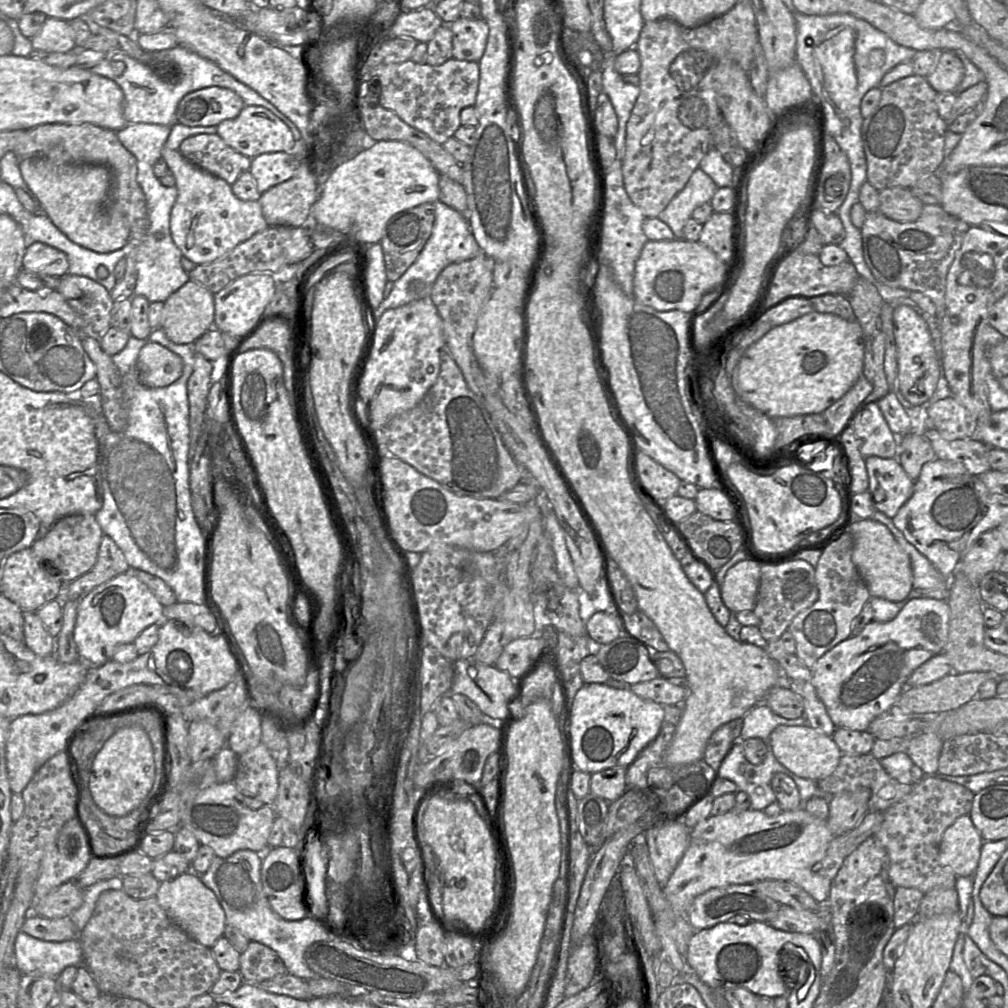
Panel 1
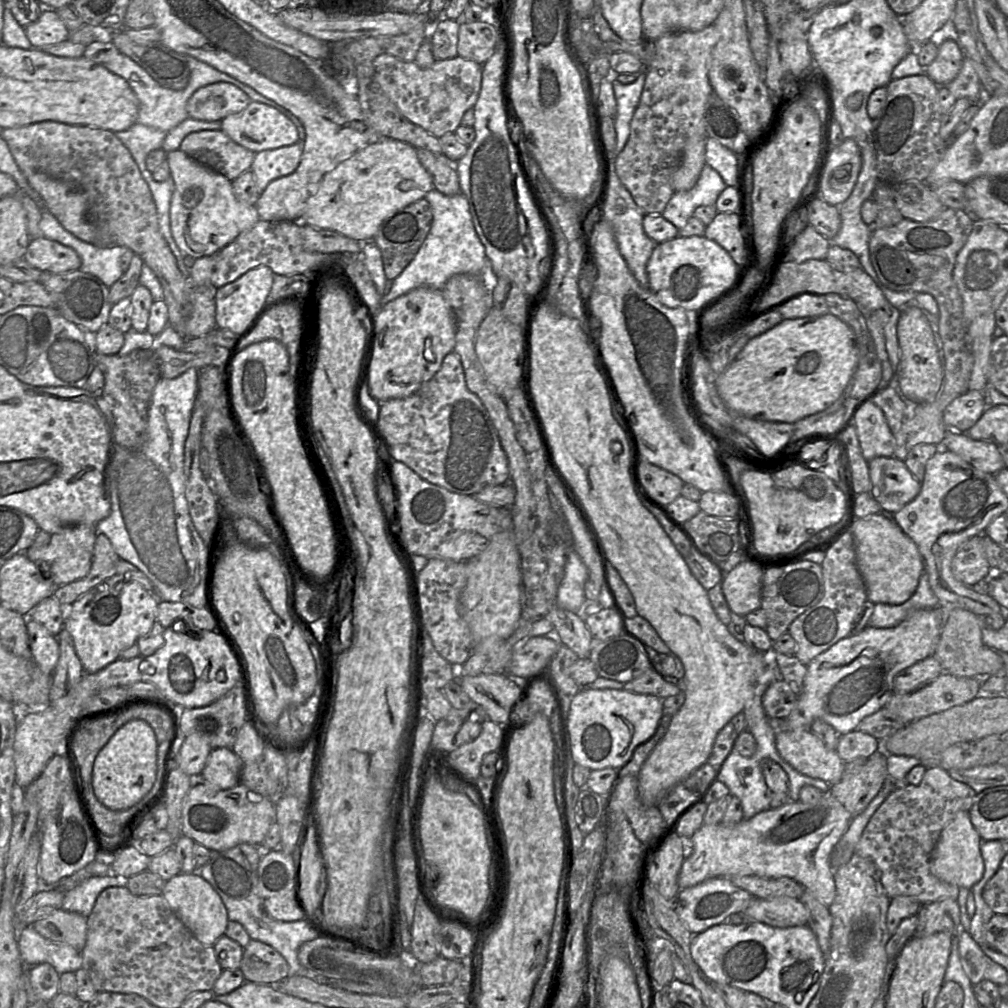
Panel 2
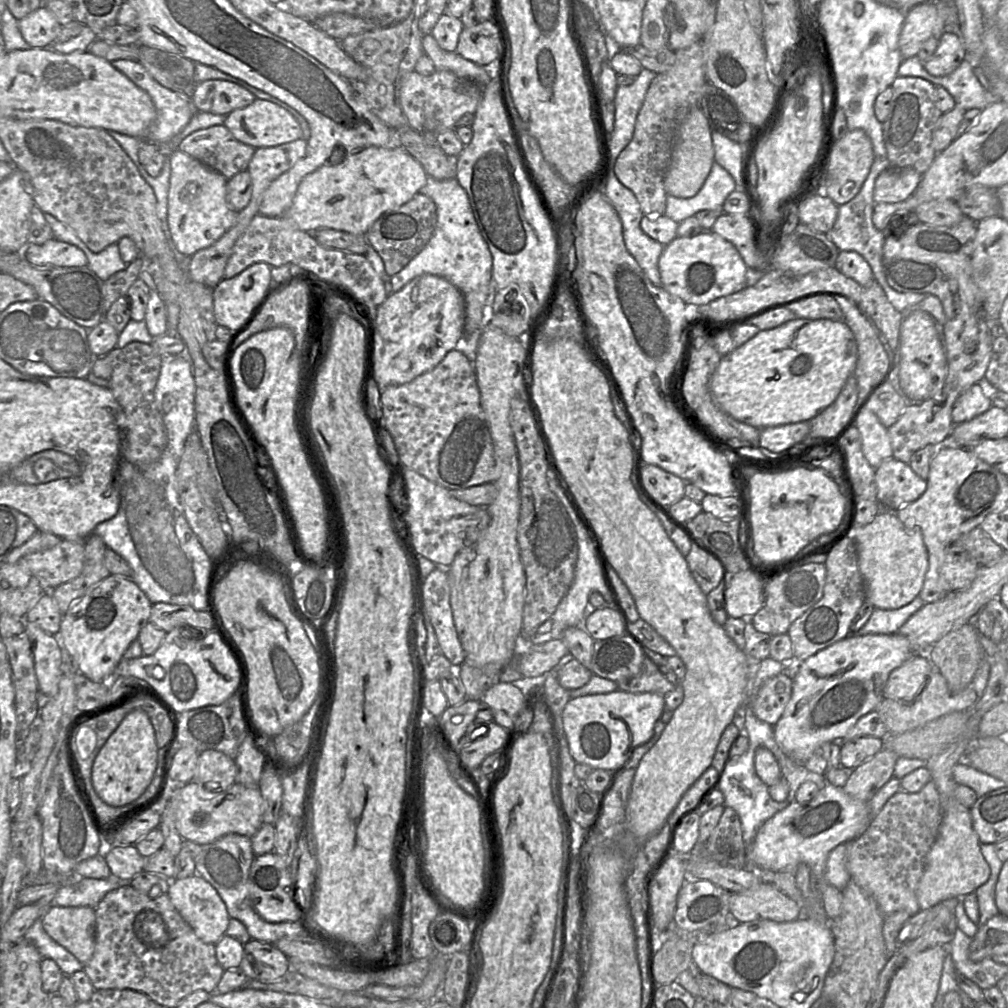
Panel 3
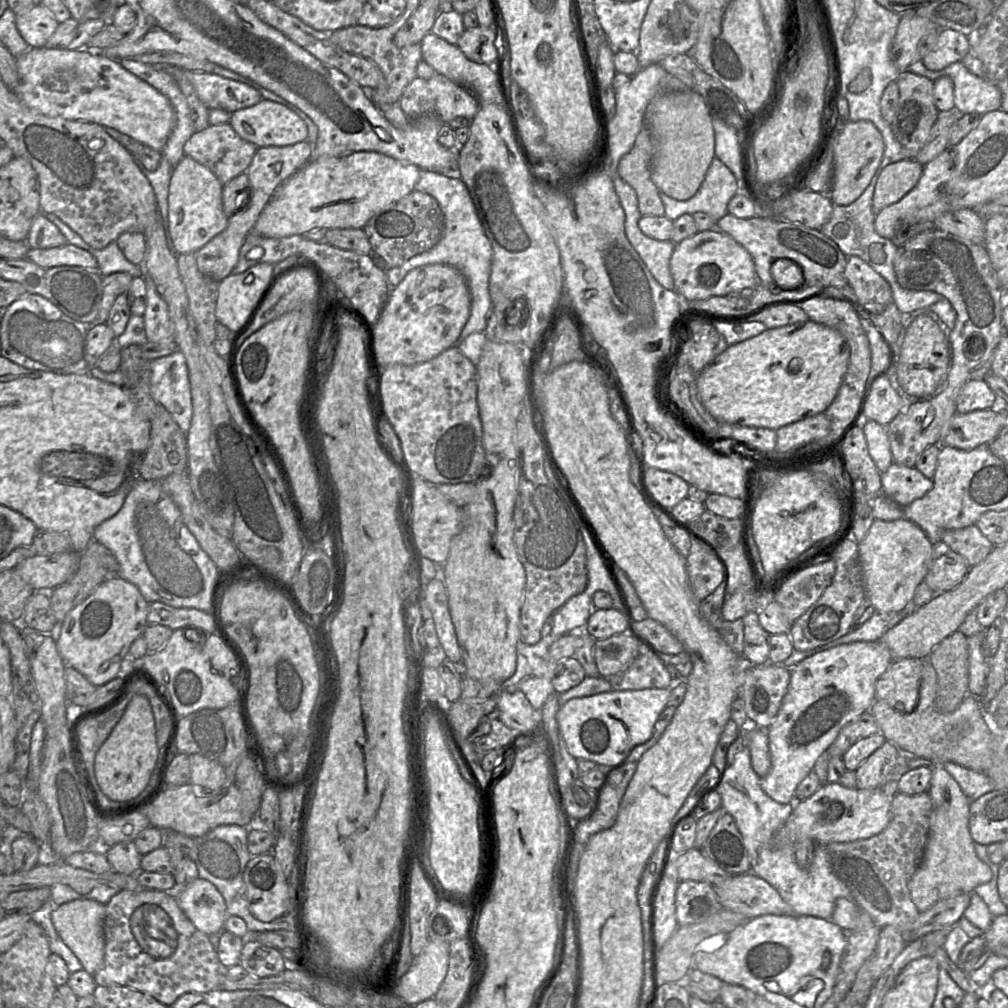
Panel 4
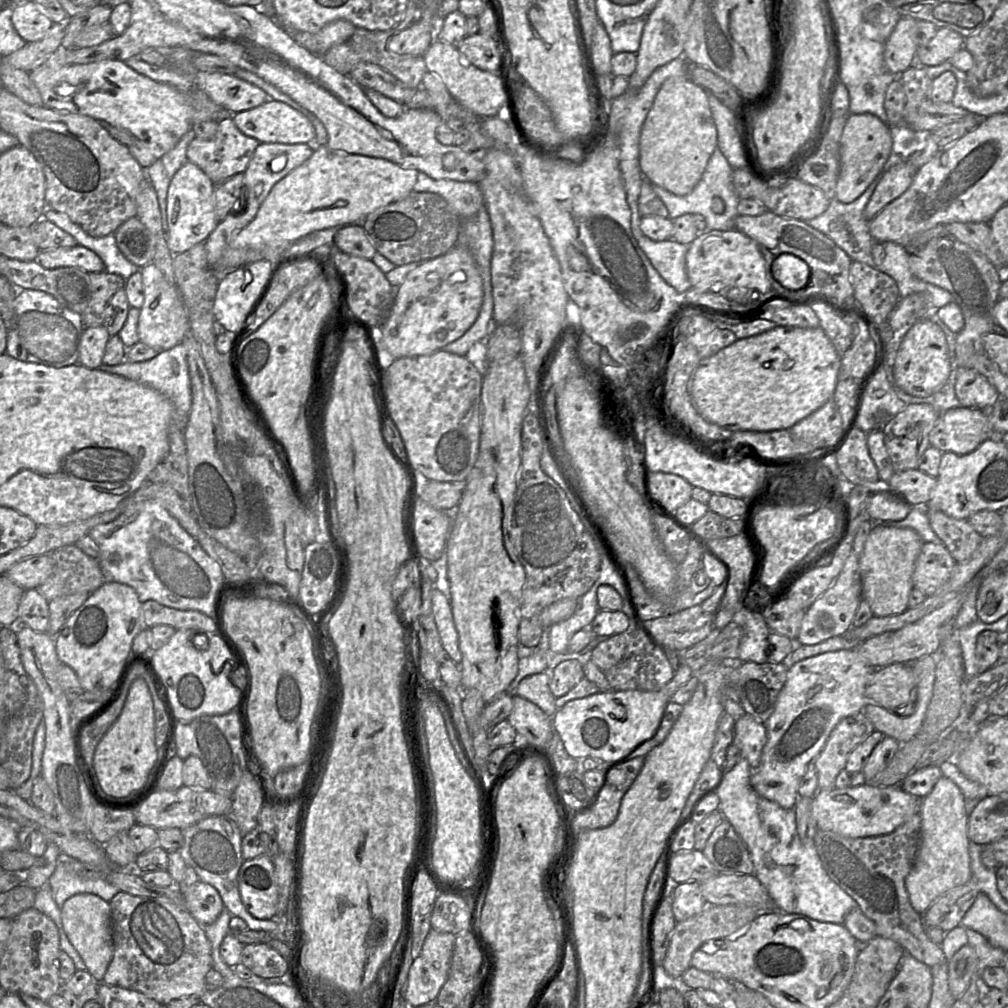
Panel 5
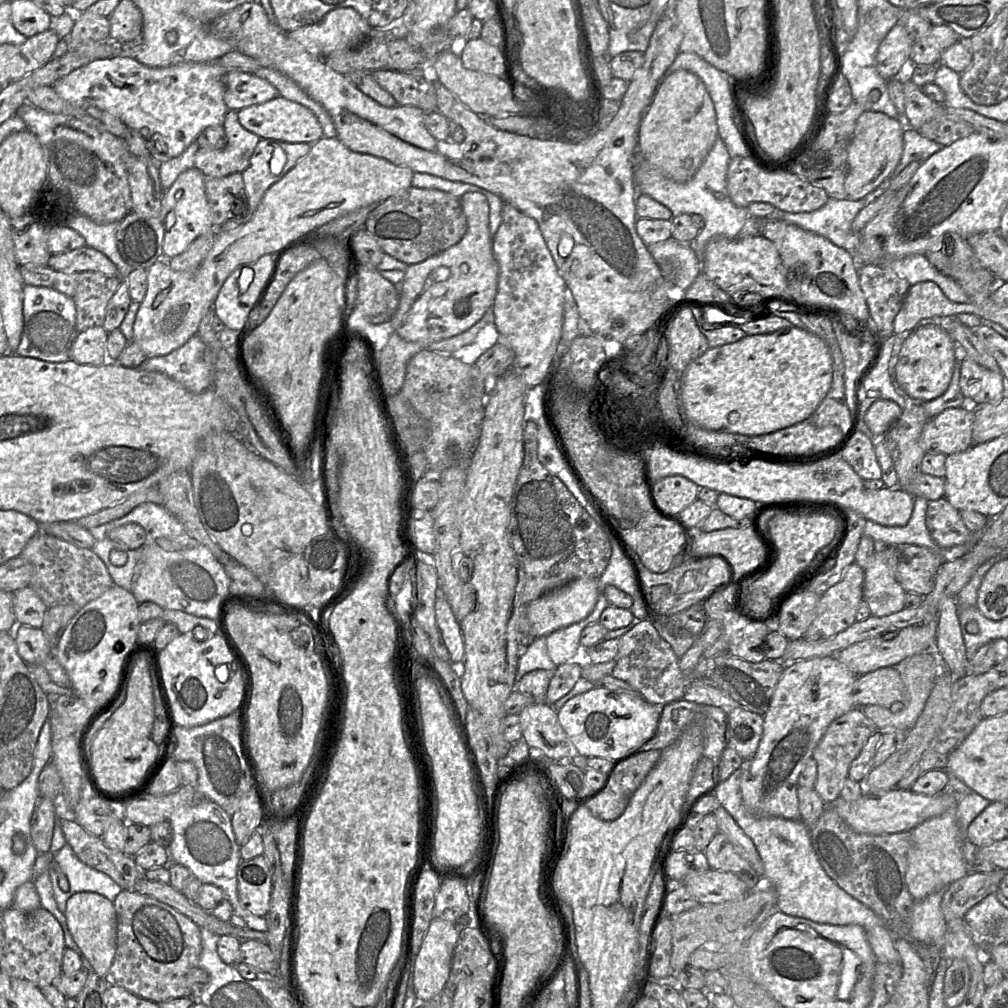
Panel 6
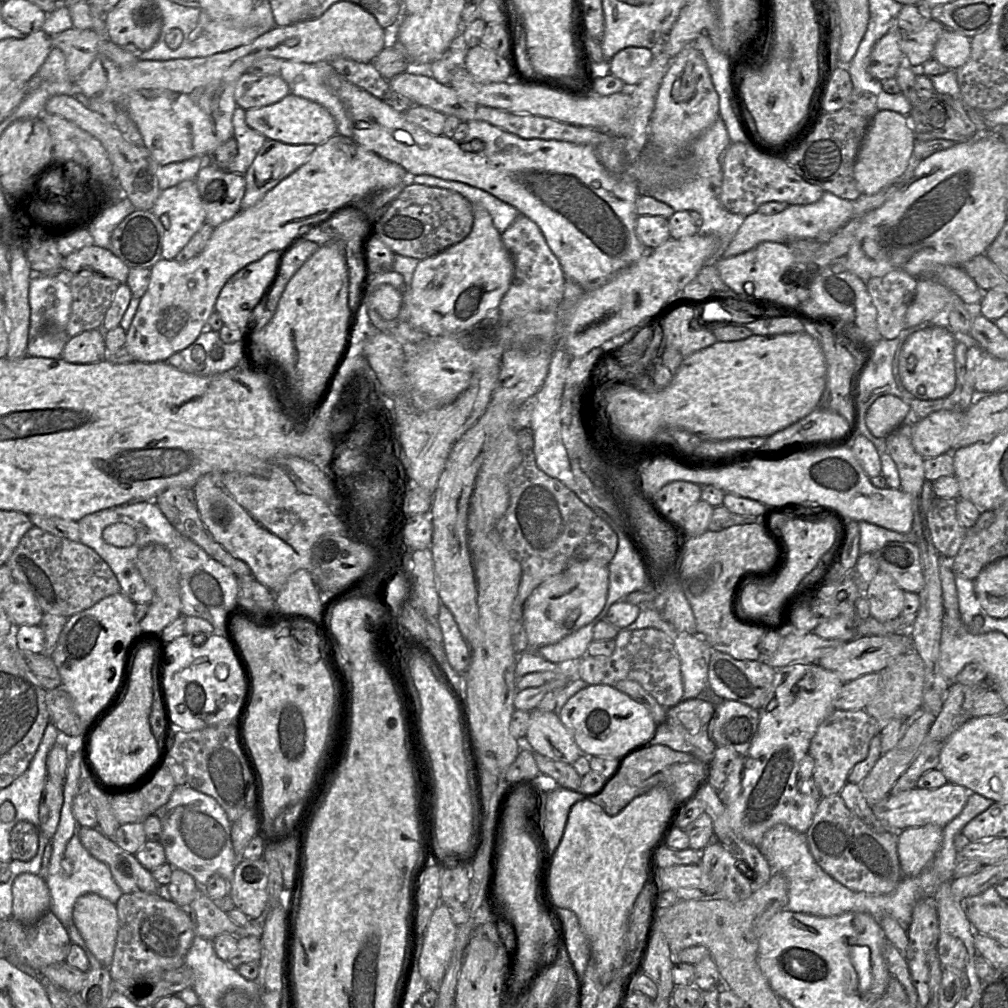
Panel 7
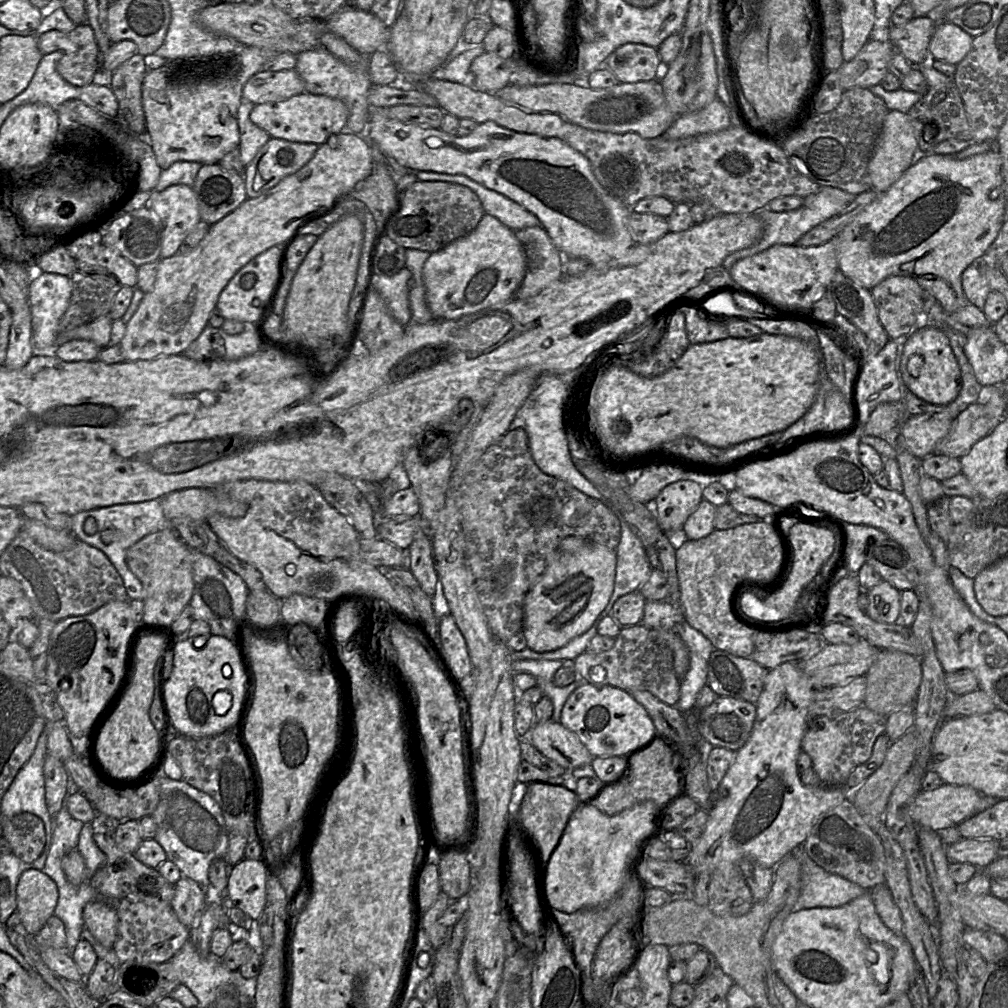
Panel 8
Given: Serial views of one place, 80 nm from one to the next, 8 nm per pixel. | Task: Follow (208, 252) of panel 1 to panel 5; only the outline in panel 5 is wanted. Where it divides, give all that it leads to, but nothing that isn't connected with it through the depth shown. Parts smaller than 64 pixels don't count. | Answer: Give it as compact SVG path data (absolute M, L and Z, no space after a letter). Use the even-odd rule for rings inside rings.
M186 161L170 180L167 192L167 246L172 254L203 243L218 225L214 209L215 184L195 164Z

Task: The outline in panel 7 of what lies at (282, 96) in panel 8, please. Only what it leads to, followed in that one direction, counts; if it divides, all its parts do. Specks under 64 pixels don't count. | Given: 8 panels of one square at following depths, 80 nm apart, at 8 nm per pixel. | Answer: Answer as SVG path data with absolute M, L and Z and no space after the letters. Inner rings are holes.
M245 73L237 81L234 99L244 110L274 104L290 94L288 84L279 75Z

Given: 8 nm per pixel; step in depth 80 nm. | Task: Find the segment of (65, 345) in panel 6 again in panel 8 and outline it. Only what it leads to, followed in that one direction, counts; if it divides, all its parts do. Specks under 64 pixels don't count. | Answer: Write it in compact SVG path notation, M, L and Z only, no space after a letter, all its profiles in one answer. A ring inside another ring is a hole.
M41 273L28 285L34 353L46 354L57 345L58 323L69 306L70 277Z

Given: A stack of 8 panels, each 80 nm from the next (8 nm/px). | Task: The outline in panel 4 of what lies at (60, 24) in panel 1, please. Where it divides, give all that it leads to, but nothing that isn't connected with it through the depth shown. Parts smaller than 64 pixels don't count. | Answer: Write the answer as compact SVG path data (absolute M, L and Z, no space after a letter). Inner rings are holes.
M42 5L16 15L16 28L30 48L44 47L55 32L58 22Z

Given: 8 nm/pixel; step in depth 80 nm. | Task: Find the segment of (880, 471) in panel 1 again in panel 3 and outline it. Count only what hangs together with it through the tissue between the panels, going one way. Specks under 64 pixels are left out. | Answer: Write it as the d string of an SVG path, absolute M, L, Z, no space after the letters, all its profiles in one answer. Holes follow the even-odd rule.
M893 457L884 460L875 470L875 483L877 488L876 500L881 505L882 510L893 512L917 500L927 488L927 481L920 478L907 463Z

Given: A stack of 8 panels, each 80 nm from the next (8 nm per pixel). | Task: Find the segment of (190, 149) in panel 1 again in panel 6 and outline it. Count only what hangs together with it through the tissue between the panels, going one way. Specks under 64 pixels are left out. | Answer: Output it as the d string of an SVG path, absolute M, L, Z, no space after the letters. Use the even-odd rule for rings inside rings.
M228 110L223 122L227 137L224 149L199 149L194 158L194 168L205 178L222 178L233 173L242 173L249 165L250 158L260 137L246 130L239 123L238 111Z

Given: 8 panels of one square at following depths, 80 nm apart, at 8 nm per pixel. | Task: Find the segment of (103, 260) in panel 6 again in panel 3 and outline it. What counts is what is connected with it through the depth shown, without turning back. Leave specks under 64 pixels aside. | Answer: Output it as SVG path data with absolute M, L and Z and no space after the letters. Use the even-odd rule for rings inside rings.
M51 239L41 245L27 244L22 251L23 257L35 267L84 267L88 260L85 253L74 245Z

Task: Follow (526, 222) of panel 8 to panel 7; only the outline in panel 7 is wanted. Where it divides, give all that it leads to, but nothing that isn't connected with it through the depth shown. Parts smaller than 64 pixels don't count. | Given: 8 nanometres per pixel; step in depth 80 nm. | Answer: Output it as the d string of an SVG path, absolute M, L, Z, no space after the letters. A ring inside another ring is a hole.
M419 174L413 175L413 183L449 189L462 194L472 204L480 204L489 212L493 225L500 233L504 232L520 215L515 207L487 191L463 182L445 180L428 174Z

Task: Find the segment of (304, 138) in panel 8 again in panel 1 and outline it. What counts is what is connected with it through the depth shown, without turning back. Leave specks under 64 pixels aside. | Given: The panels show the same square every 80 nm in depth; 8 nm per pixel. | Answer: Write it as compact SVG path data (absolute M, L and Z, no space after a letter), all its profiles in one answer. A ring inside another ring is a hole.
M255 105L245 106L237 117L220 122L216 134L228 146L251 159L263 153L289 153L295 145L290 128L270 110Z

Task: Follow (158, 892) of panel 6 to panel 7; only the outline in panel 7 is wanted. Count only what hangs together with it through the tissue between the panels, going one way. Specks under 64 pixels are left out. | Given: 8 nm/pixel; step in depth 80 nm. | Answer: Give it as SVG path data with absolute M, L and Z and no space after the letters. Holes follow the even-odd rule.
M203 887L197 892L194 900L188 906L187 912L194 925L195 936L207 940L214 940L223 933L228 933L238 940L246 936L261 937L263 927L254 927L250 922L240 926L232 921L228 913L218 908L214 901L208 897Z

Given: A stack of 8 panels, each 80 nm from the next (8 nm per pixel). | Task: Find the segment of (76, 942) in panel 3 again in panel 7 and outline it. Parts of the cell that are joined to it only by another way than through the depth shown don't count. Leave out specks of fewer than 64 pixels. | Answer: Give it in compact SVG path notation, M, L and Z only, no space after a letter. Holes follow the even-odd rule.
M84 894L74 904L72 922L102 967L109 968L118 934L116 905L97 894Z

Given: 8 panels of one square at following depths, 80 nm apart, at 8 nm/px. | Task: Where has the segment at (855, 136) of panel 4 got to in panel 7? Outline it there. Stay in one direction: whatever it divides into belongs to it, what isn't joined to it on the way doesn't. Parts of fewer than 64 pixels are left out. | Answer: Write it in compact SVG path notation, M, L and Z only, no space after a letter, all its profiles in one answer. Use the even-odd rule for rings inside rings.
M879 110L862 140L854 166L854 177L861 194L871 195L890 184L916 163L912 163L916 137L908 116L890 110Z

